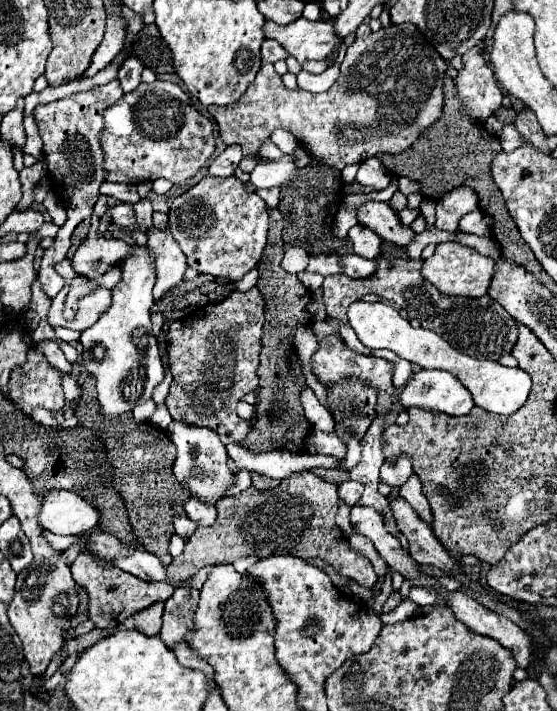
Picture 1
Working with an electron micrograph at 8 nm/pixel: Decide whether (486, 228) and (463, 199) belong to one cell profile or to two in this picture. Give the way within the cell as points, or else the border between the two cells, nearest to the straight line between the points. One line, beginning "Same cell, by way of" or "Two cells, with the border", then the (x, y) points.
Two cells, with the border (459, 231), (459, 222), (461, 217), (464, 217), (466, 213), (473, 211), (475, 208), (479, 208)

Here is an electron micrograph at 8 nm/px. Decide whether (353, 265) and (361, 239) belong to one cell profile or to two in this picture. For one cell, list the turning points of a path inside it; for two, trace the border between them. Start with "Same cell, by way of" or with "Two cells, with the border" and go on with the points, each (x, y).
Two cells, with the border (351, 253), (359, 255), (360, 257), (364, 257), (364, 259), (375, 259), (379, 257)

